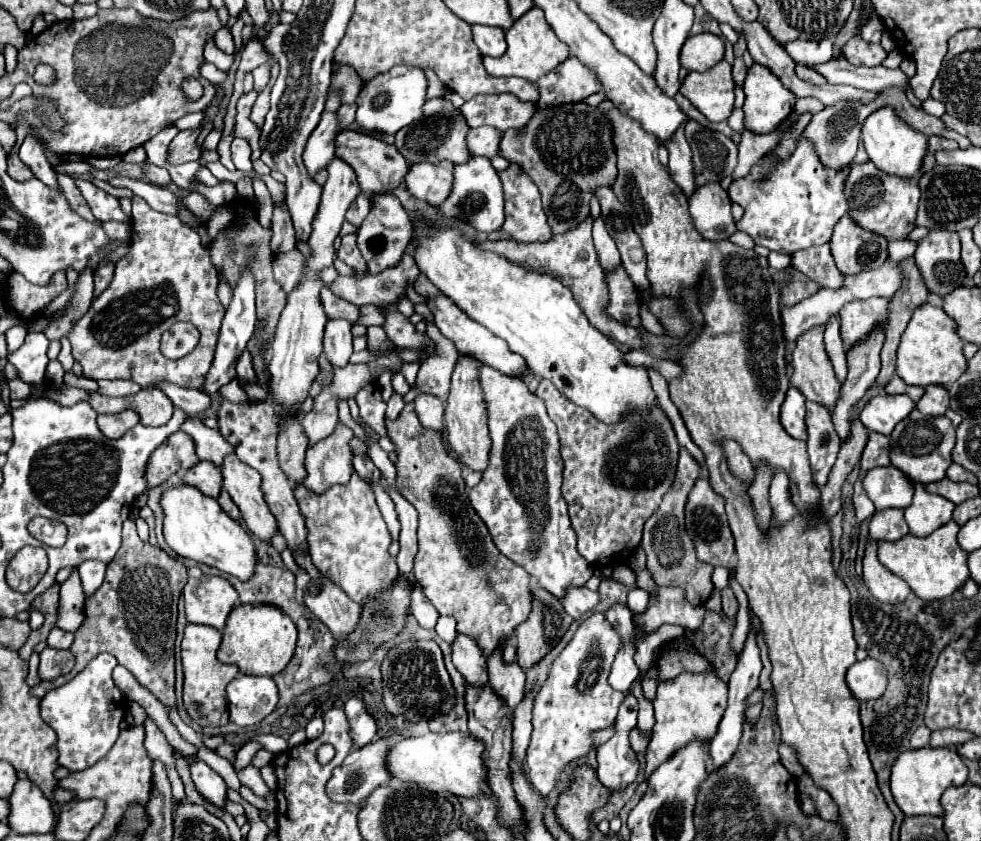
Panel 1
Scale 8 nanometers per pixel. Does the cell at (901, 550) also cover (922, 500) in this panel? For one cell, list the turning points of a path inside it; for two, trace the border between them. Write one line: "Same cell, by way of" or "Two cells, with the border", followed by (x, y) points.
Two cells, with the border (910, 533), (919, 538), (926, 538), (952, 519)

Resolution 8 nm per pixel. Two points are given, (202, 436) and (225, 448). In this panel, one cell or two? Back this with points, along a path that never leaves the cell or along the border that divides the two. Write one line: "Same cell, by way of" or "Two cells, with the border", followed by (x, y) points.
Same cell, by way of (214, 439)

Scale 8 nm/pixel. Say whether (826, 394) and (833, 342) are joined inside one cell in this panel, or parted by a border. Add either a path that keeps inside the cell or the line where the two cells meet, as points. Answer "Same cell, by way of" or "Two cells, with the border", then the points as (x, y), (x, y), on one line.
Two cells, with the border (824, 325), (823, 337), (826, 352), (828, 358), (831, 360), (837, 379), (842, 385)

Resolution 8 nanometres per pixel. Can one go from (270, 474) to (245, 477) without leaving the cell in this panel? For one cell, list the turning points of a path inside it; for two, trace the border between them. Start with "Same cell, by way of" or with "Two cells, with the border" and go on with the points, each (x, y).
Two cells, with the border (234, 453), (239, 460), (248, 464), (260, 474), (261, 490), (271, 514), (273, 514), (277, 521), (278, 531)

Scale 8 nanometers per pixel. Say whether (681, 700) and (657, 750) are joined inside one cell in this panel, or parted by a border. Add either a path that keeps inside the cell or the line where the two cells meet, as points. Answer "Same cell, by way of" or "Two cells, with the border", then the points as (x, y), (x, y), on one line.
Same cell, by way of (673, 727)

